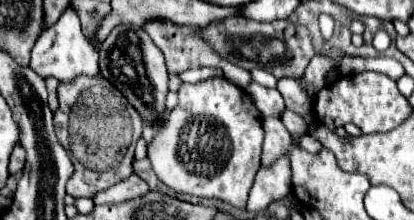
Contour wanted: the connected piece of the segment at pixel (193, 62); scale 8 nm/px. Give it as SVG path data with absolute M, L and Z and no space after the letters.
M150 20L142 28L154 40L154 44L164 52L166 68L172 74L178 74L178 72L184 72L184 70L190 70L190 68L198 68L198 66L214 66L214 68L222 68L224 76L230 82L236 82L240 88L246 88L252 82L250 72L238 68L236 64L224 62L218 56L218 52L214 52L214 48L210 48L210 44L206 44L206 40L202 38L202 28L198 28L198 26L180 26L180 24L174 24L170 20Z

